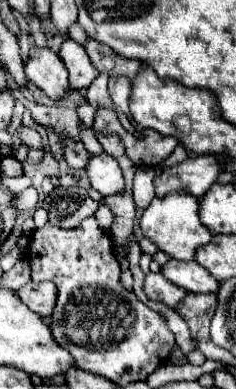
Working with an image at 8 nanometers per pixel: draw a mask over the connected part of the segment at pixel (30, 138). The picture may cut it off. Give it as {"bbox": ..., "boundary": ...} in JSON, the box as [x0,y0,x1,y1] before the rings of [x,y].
{"bbox":[19,128,43,148],"boundary":[[[21,128],[19,136],[21,136],[23,144],[27,144],[31,148],[43,148],[43,140],[41,140],[41,136],[39,136],[37,130],[33,130],[33,128]]]}

